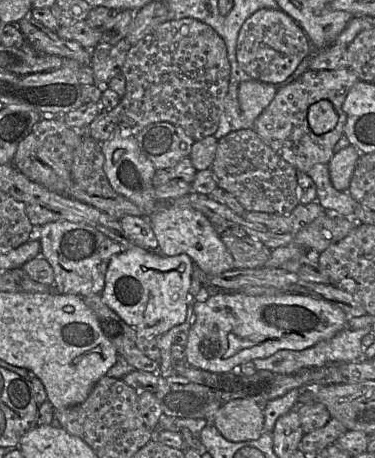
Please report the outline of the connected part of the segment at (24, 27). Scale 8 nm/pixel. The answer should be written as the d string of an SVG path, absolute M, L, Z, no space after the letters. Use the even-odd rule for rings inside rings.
M30 16L21 19L16 26L33 50L43 54L75 59L81 65L91 65L91 50L76 41L59 38L55 32Z

